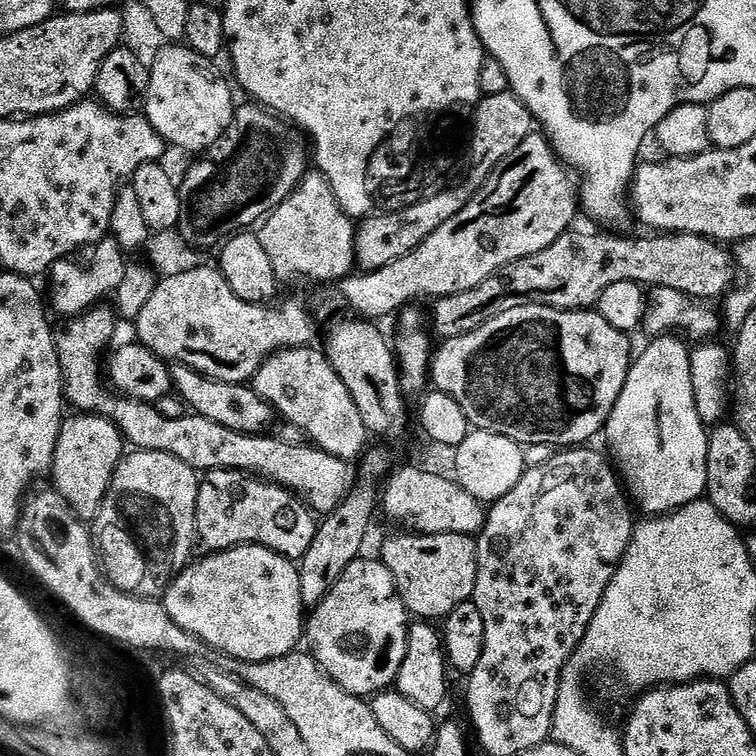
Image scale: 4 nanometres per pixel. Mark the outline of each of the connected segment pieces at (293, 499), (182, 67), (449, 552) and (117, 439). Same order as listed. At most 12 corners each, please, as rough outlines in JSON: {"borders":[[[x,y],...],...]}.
{"borders":[[[203,473],[201,553],[261,544],[299,562],[317,527],[282,486]],[[169,43],[142,114],[165,145],[204,154],[231,129],[233,85]],[[390,537],[378,556],[413,617],[471,601],[476,540]],[[72,414],[51,483],[79,520],[95,521],[126,455],[101,416]]]}

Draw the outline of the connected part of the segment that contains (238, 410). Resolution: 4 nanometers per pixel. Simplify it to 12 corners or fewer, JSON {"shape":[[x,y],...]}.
{"shape":[[172,364],[175,395],[226,430],[267,433],[272,407],[248,384]]}

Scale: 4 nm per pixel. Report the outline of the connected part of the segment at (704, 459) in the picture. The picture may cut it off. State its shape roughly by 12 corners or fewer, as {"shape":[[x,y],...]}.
{"shape":[[689,345],[633,359],[602,433],[652,518],[708,486]]}

